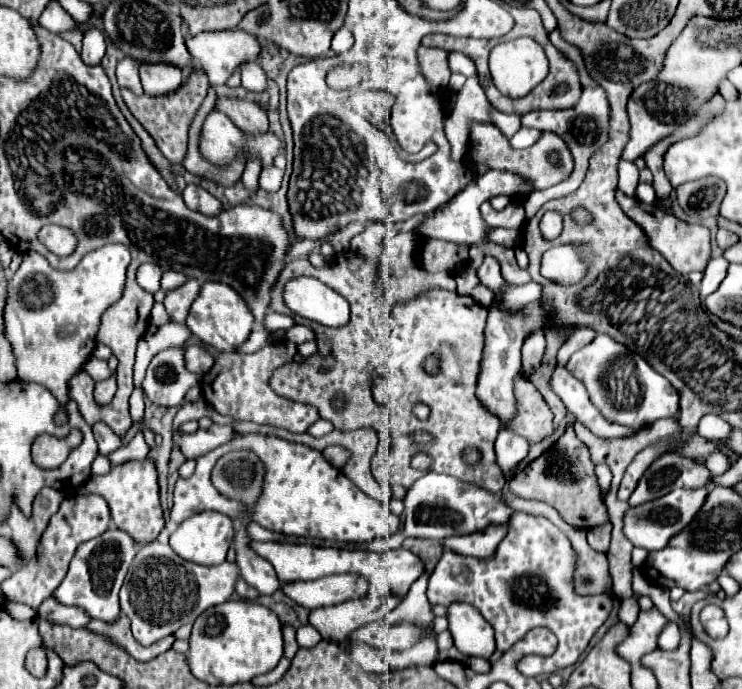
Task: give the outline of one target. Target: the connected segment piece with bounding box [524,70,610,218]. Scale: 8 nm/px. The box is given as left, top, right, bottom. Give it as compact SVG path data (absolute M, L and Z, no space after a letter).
M582 70L582 76L580 76L580 78L582 78L582 84L584 84L584 92L582 92L582 96L580 96L580 102L578 102L574 108L570 108L570 110L536 110L536 112L530 112L530 128L540 128L540 130L556 132L556 134L568 144L568 148L570 148L570 152L572 152L572 158L574 158L574 170L572 170L572 174L570 174L566 180L558 182L556 186L548 188L548 190L532 192L532 194L530 194L530 200L524 202L526 218L532 218L532 216L540 210L540 206L542 206L544 202L548 202L548 200L552 200L552 198L568 196L570 192L574 192L574 190L582 184L582 180L584 180L584 176L586 176L584 170L586 170L586 166L588 166L590 156L592 156L600 146L604 146L606 140L608 140L610 102L608 102L608 98L606 98L606 92L604 92L604 88L602 88L600 84L594 82L594 78L592 78L588 72Z

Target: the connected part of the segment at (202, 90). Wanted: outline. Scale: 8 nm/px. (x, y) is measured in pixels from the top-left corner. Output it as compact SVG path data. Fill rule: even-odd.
M194 62L194 68L192 68L190 76L186 78L186 82L182 82L182 86L176 92L166 94L166 96L148 96L148 94L136 96L132 90L124 88L122 90L122 98L124 98L126 106L130 108L130 112L140 120L140 124L156 140L156 144L162 150L162 154L172 164L182 164L182 160L186 156L188 124L192 122L192 116L196 114L196 108L202 104L202 100L206 96L206 90L208 90L208 76L202 70L202 66L198 62Z

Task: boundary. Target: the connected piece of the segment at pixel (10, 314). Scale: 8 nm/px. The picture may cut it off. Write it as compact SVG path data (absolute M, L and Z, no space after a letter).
M124 244L98 248L86 254L86 258L68 272L54 270L42 254L30 250L24 254L18 272L8 284L8 308L4 310L4 318L6 336L18 358L18 378L22 382L36 382L56 396L60 404L54 418L56 426L68 422L68 414L64 412L70 402L68 384L92 356L100 318L124 292L128 264L130 252Z

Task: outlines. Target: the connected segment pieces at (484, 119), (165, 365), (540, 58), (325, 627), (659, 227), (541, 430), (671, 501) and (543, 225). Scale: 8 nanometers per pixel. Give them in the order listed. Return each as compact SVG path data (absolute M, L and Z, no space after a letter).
M478 76L468 78L462 90L457 93L454 110L444 122L444 130L452 146L452 158L462 160L462 156L468 152L468 132L472 122L496 126L496 116L496 108L488 102Z
M170 348L170 350L164 350L164 352L158 352L148 370L146 370L146 378L142 382L142 388L146 392L146 396L158 404L158 406L178 406L184 402L184 394L192 388L192 386L198 386L198 376L190 370L186 370L186 364L184 364L184 348Z
M516 38L508 42L500 42L490 52L490 72L496 88L508 98L522 98L526 96L536 84L540 84L548 74L548 58L544 48L534 38Z
M360 598L312 610L310 624L322 634L324 640L344 642L356 628L382 618L386 618L386 614L372 598Z
M616 192L616 200L622 206L622 210L626 212L628 218L632 218L636 224L642 226L642 230L646 232L650 244L672 264L672 268L680 274L690 274L692 270L704 272L710 254L712 254L712 244L710 244L710 230L706 226L694 226L694 224L686 224L678 218L674 218L672 214L660 210L654 204L644 204L636 198L626 196L624 192Z
M524 376L516 378L516 398L518 398L518 416L510 422L518 434L526 436L528 442L540 442L552 434L554 414L548 410L548 404L538 394L532 382L528 382L528 394L524 392Z
M702 486L702 488L680 488L672 490L670 494L662 496L660 500L652 500L648 504L642 504L640 508L630 508L624 518L624 532L626 536L634 542L634 546L642 546L646 550L662 550L668 546L668 540L674 538L678 532L682 532L698 514L702 508L708 492L712 486Z
M546 212L542 222L540 222L540 230L544 232L544 236L548 238L556 238L561 234L563 228L562 216L558 212Z

